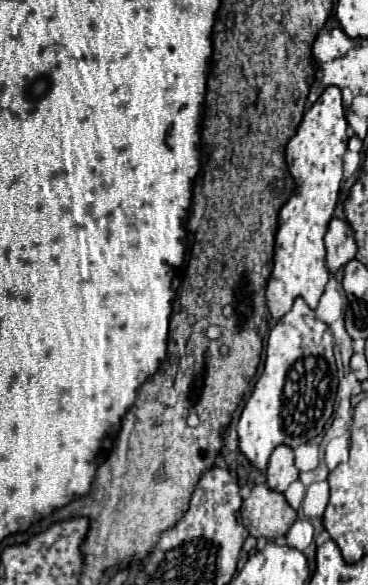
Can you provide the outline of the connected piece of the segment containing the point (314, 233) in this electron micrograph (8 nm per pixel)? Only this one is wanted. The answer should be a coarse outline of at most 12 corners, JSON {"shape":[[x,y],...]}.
{"shape":[[330,87],[286,145],[266,289],[272,319],[330,279],[324,235],[338,205],[348,125]]}

